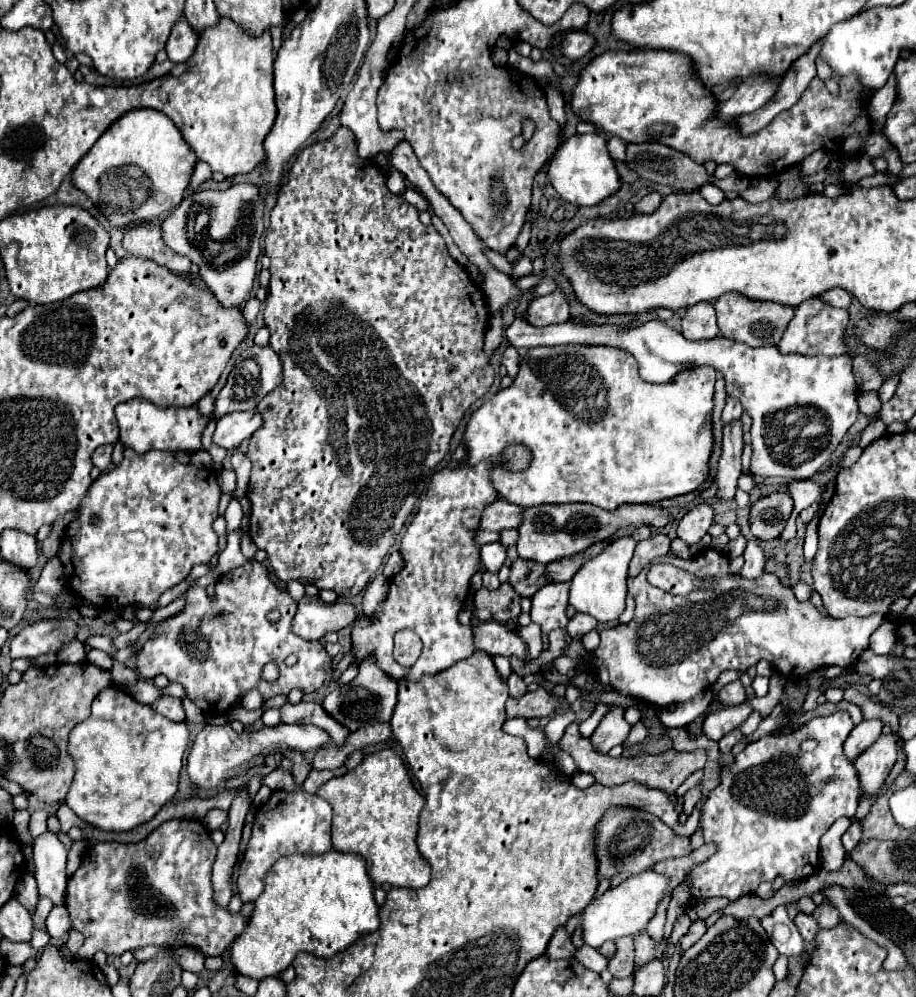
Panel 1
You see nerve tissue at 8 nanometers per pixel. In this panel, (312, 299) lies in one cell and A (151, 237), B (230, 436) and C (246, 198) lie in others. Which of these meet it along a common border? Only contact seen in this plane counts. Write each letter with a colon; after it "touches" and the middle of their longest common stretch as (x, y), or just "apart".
A: apart
B: touches (262, 424)
C: touches (263, 245)

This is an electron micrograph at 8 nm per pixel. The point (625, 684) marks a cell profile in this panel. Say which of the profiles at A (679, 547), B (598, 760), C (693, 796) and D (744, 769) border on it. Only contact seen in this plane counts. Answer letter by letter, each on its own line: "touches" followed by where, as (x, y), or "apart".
A: touches (683, 559)
B: apart
C: apart
D: apart

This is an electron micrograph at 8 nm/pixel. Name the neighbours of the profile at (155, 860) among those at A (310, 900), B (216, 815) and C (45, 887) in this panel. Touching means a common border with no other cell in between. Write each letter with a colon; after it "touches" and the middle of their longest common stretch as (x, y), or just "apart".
A: touches (239, 935)
B: touches (206, 826)
C: touches (65, 889)

